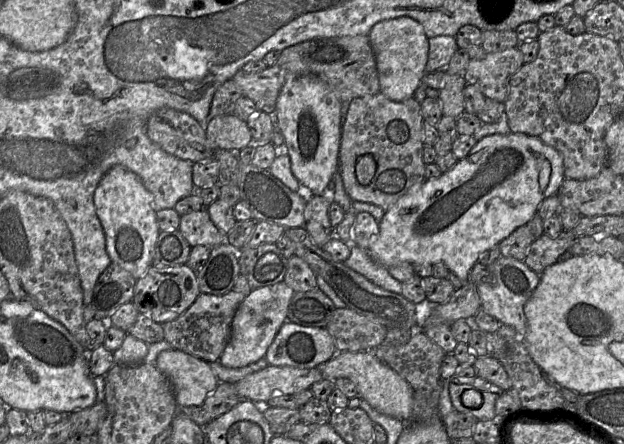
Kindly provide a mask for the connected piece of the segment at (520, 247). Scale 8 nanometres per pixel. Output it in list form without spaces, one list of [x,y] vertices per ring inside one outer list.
[[[536,213],[528,223],[518,227],[499,243],[501,255],[524,261],[529,247],[542,234],[543,219]]]

